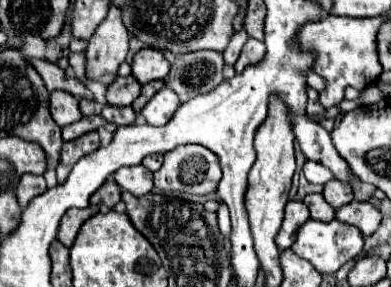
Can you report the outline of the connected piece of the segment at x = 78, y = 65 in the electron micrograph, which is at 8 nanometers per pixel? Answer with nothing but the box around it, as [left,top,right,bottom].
[69,51,87,81]

